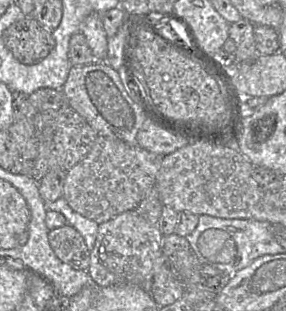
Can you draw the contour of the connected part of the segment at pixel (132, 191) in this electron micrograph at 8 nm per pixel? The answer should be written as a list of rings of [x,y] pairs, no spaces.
[[[98,136],[89,153],[66,174],[63,198],[77,213],[98,225],[136,209],[155,186],[164,156],[119,139]]]

